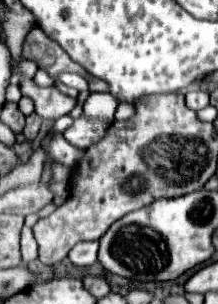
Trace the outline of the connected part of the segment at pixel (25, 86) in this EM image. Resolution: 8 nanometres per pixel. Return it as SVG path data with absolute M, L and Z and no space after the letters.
M32 79L22 81L20 89L22 89L22 95L26 95L34 101L36 113L48 121L56 121L58 117L70 113L78 103L76 99L62 95L56 87L46 87L46 89L38 87Z

